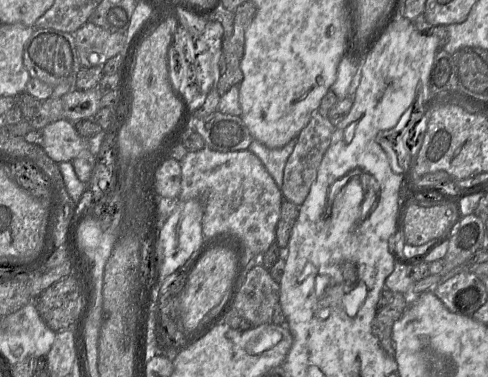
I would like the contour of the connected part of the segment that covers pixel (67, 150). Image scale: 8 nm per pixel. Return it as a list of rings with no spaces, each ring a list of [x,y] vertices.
[[[65,118],[46,125],[41,131],[42,148],[56,163],[72,162],[81,152],[95,146],[95,143],[82,138],[74,124]]]

